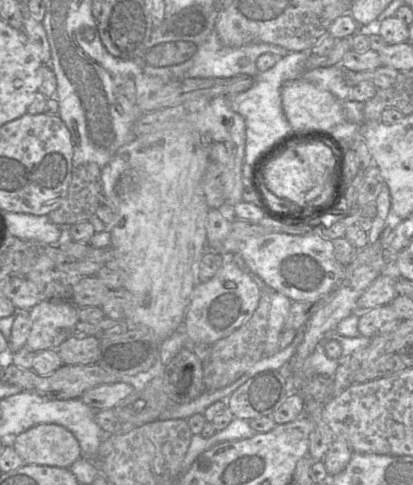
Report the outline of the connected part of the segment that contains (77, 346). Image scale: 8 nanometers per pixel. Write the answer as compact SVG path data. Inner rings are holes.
M95 336L68 337L56 351L63 364L95 364L100 355L100 341Z

